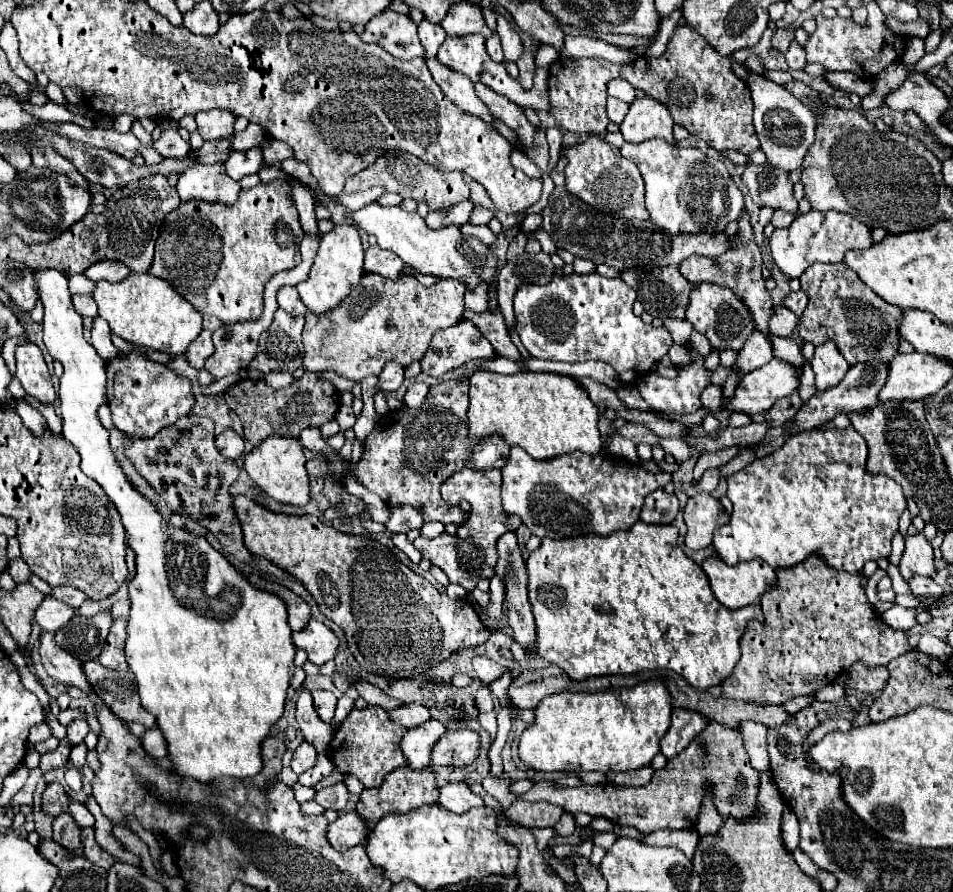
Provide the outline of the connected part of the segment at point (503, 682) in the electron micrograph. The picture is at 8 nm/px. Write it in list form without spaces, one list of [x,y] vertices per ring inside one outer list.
[[[504,672],[496,682],[492,682],[492,684],[490,684],[492,692],[498,696],[498,700],[500,700],[504,706],[510,706],[508,698],[506,698],[506,696],[508,696],[508,694],[506,694],[506,690],[508,690],[510,682],[512,682],[512,674],[510,674],[510,672]]]

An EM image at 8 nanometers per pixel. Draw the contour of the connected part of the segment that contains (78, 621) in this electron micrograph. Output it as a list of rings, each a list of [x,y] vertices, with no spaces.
[[[110,612],[98,614],[94,618],[84,618],[76,614],[66,626],[62,626],[56,632],[56,642],[82,662],[96,660],[100,656],[110,626],[112,626]]]

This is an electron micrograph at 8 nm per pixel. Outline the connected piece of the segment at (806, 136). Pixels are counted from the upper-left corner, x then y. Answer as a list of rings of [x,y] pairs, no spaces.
[[[746,68],[746,74],[748,74],[746,84],[748,84],[748,88],[752,92],[752,100],[754,100],[754,128],[762,128],[762,130],[756,130],[762,152],[766,154],[766,160],[772,168],[792,172],[802,164],[806,150],[814,142],[814,116],[784,86],[778,86],[776,82],[768,80],[764,74],[752,72],[750,68]]]

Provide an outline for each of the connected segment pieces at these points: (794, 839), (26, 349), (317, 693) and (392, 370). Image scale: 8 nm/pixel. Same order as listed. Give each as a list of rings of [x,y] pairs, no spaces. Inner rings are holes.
[[[784,808],[782,814],[782,838],[790,852],[798,846],[798,818],[790,808]]]
[[[26,342],[16,348],[16,378],[28,396],[38,398],[44,404],[54,402],[56,392],[50,380],[50,372],[36,344]]]
[[[314,690],[312,692],[313,704],[320,719],[331,723],[338,699],[328,690]]]
[[[386,362],[386,366],[380,372],[378,380],[380,380],[380,390],[396,392],[404,382],[404,368],[396,362]]]

